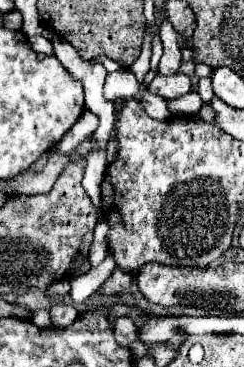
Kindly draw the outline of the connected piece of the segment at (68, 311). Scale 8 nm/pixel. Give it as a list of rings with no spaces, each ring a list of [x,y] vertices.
[[[52,305],[50,317],[52,317],[54,327],[66,327],[66,325],[76,321],[78,311],[74,307],[70,307],[70,305]]]

